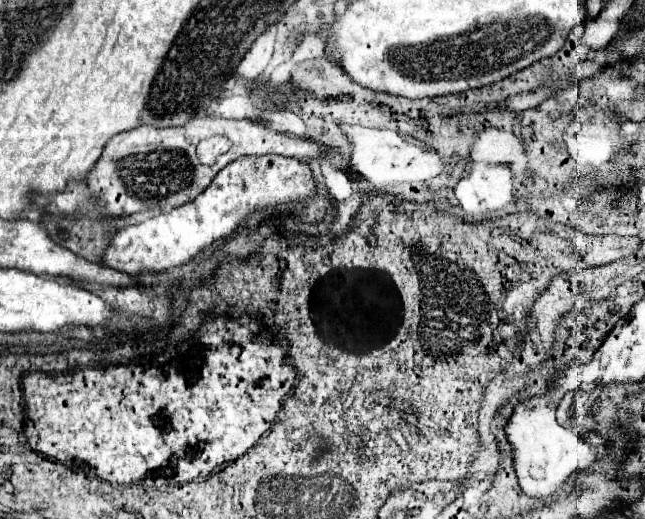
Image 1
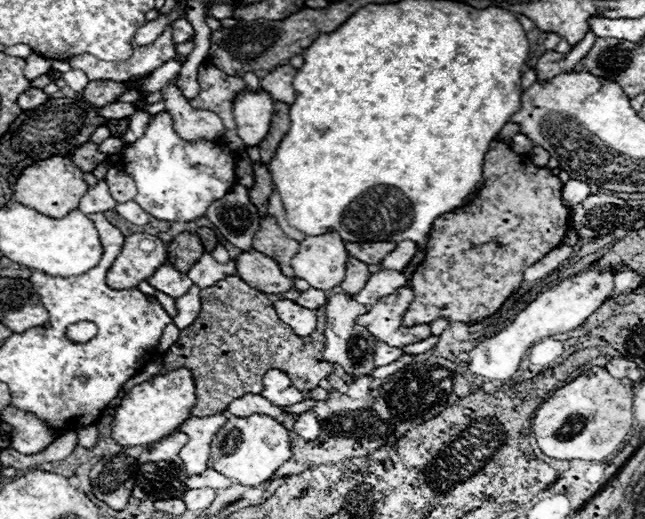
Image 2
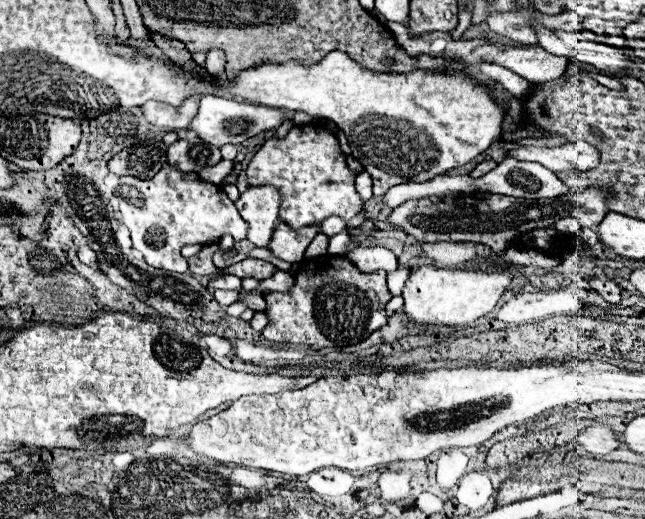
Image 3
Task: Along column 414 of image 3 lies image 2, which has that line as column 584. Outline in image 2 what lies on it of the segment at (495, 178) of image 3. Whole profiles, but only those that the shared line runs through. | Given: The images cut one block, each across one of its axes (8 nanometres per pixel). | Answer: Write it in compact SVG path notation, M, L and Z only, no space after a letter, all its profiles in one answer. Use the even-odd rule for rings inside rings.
M568 180L562 188L562 196L568 206L574 206L590 196L590 188L588 188L588 184L584 184L580 180Z

